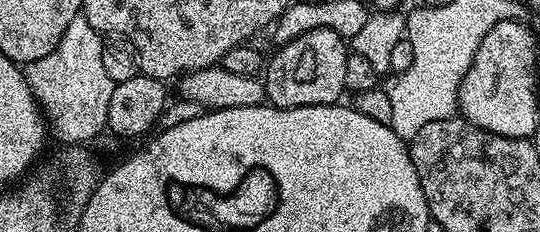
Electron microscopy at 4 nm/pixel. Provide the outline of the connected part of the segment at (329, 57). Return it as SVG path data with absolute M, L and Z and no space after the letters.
M321 28L298 40L281 45L264 68L266 100L276 108L299 108L317 104L337 104L346 92L344 70L348 55L347 41L332 30Z

